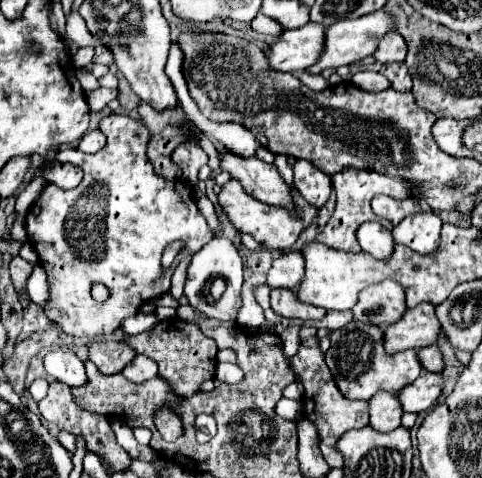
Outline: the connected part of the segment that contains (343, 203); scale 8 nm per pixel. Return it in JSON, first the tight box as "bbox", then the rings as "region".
{"bbox":[316,170,414,252],"region":[[[342,170],[338,174],[332,174],[330,178],[332,178],[332,186],[338,196],[336,210],[316,240],[334,248],[334,250],[346,250],[346,252],[362,252],[362,248],[356,240],[356,230],[360,224],[378,218],[370,208],[370,200],[376,194],[388,194],[392,198],[404,200],[404,198],[410,198],[412,190],[414,190],[412,182],[406,182],[402,178],[390,178],[386,174],[378,174],[372,170]]]}

